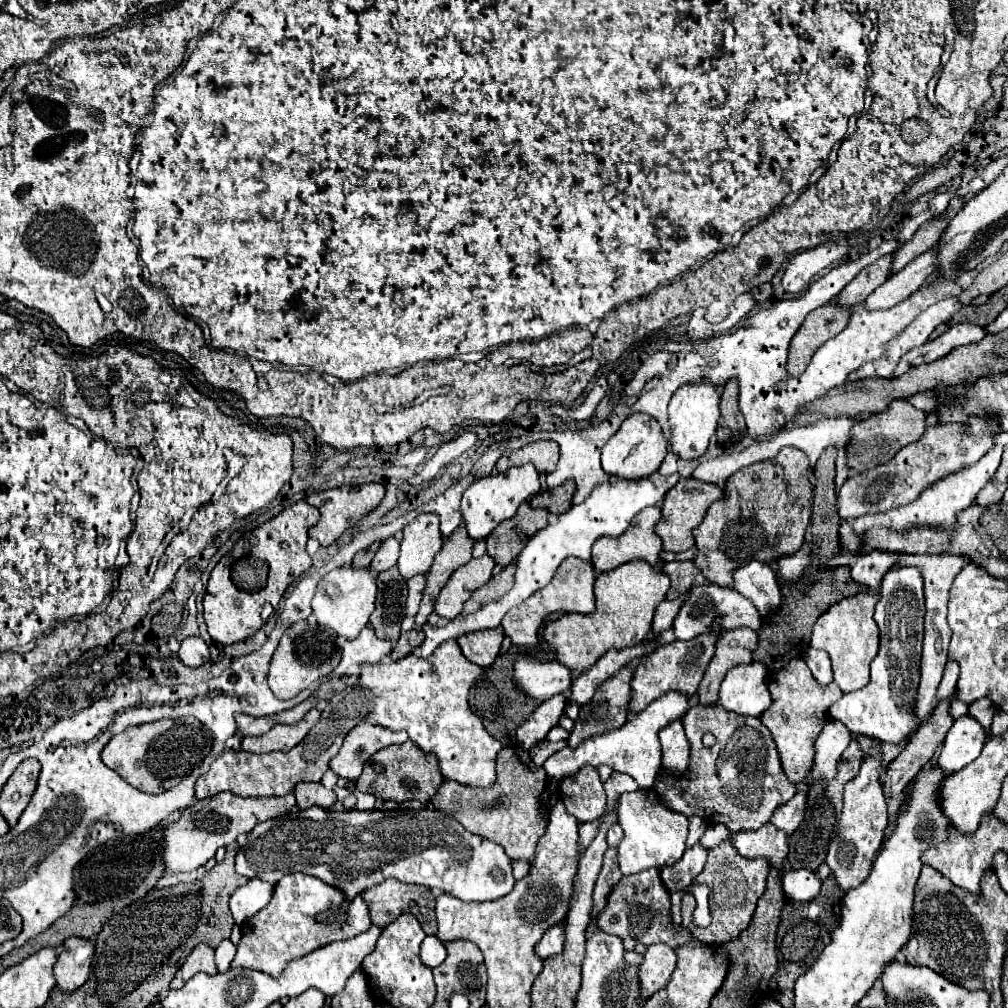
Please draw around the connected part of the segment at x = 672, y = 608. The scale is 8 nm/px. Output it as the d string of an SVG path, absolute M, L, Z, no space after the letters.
M680 597L680 599L674 599L674 601L662 601L658 607L656 607L656 613L654 613L654 621L652 621L652 633L654 637L660 637L664 631L668 631L672 627L672 621L682 605L682 601L686 599Z

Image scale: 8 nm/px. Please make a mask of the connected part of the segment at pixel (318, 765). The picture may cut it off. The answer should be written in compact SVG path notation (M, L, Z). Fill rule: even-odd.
M452 639L438 645L428 659L410 653L408 657L388 665L362 665L360 681L328 701L322 711L328 713L328 717L322 717L320 725L316 725L304 741L290 751L222 753L214 759L210 771L196 781L196 799L206 799L222 791L232 791L244 797L286 795L300 781L316 783L328 771L328 761L342 747L346 733L362 721L392 731L406 731L424 753L438 757L444 779L490 789L496 783L496 757L504 745L488 735L482 721L470 711L468 691L480 677L482 667L468 661Z

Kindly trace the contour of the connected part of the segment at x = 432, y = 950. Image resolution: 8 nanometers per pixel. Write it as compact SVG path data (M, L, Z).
M426 937L422 941L422 949L420 949L420 959L428 965L428 967L438 967L446 957L446 947L442 945L442 941L438 937Z

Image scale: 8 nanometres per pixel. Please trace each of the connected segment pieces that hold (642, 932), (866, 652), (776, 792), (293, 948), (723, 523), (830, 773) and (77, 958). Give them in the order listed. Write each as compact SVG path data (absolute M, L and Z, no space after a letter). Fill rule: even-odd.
M656 867L634 873L634 875L626 875L618 881L618 885L608 895L608 903L606 903L608 913L604 913L604 909L602 909L598 913L598 917L594 919L594 925L604 929L606 933L616 933L624 941L626 951L632 951L636 943L652 945L656 941L666 943L672 949L678 949L684 945L702 947L704 943L698 941L696 937L692 937L692 933L686 927L672 925L670 895L664 881L660 879L660 869L656 869Z
M874 591L846 597L834 603L824 615L820 615L814 625L810 647L824 649L830 655L834 681L844 693L862 689L870 681L868 669L870 669L872 659L878 653L878 643L880 643L880 629L874 621L874 607L878 599L880 599L880 593L874 593Z
M692 707L682 719L686 737L692 745L692 761L686 773L680 775L674 787L656 785L664 805L684 813L686 817L698 815L706 823L722 823L732 831L754 831L770 821L776 807L784 805L796 795L796 785L788 781L776 745L774 745L774 769L768 767L772 733L762 727L760 719L728 713L716 707ZM750 727L752 737L742 743L740 729ZM712 733L716 737L714 747L702 745L702 735ZM734 757L734 759L730 759ZM680 789L684 793L680 793Z
M288 873L274 885L272 901L242 925L242 939L232 967L256 969L280 977L290 961L332 943L332 939L350 939L356 935L354 931L368 931L370 925L368 907L360 895L350 905L340 897L338 889L328 887L320 879L304 873Z
M784 447L776 459L754 463L746 469L740 469L728 479L724 497L710 505L702 525L694 529L694 539L698 547L698 555L694 563L708 581L720 587L732 587L732 575L742 565L748 565L750 561L774 565L780 557L796 553L802 547L804 533L810 523L810 487L812 485L808 479L808 471L812 471L808 457L800 449Z
M830 719L816 741L816 757L812 771L802 783L806 785L816 779L832 779L836 775L836 763L850 741L852 741L852 733L844 729L840 721Z
M70 937L58 951L60 955L54 965L56 987L62 991L76 991L88 979L94 957L94 943L88 939Z

